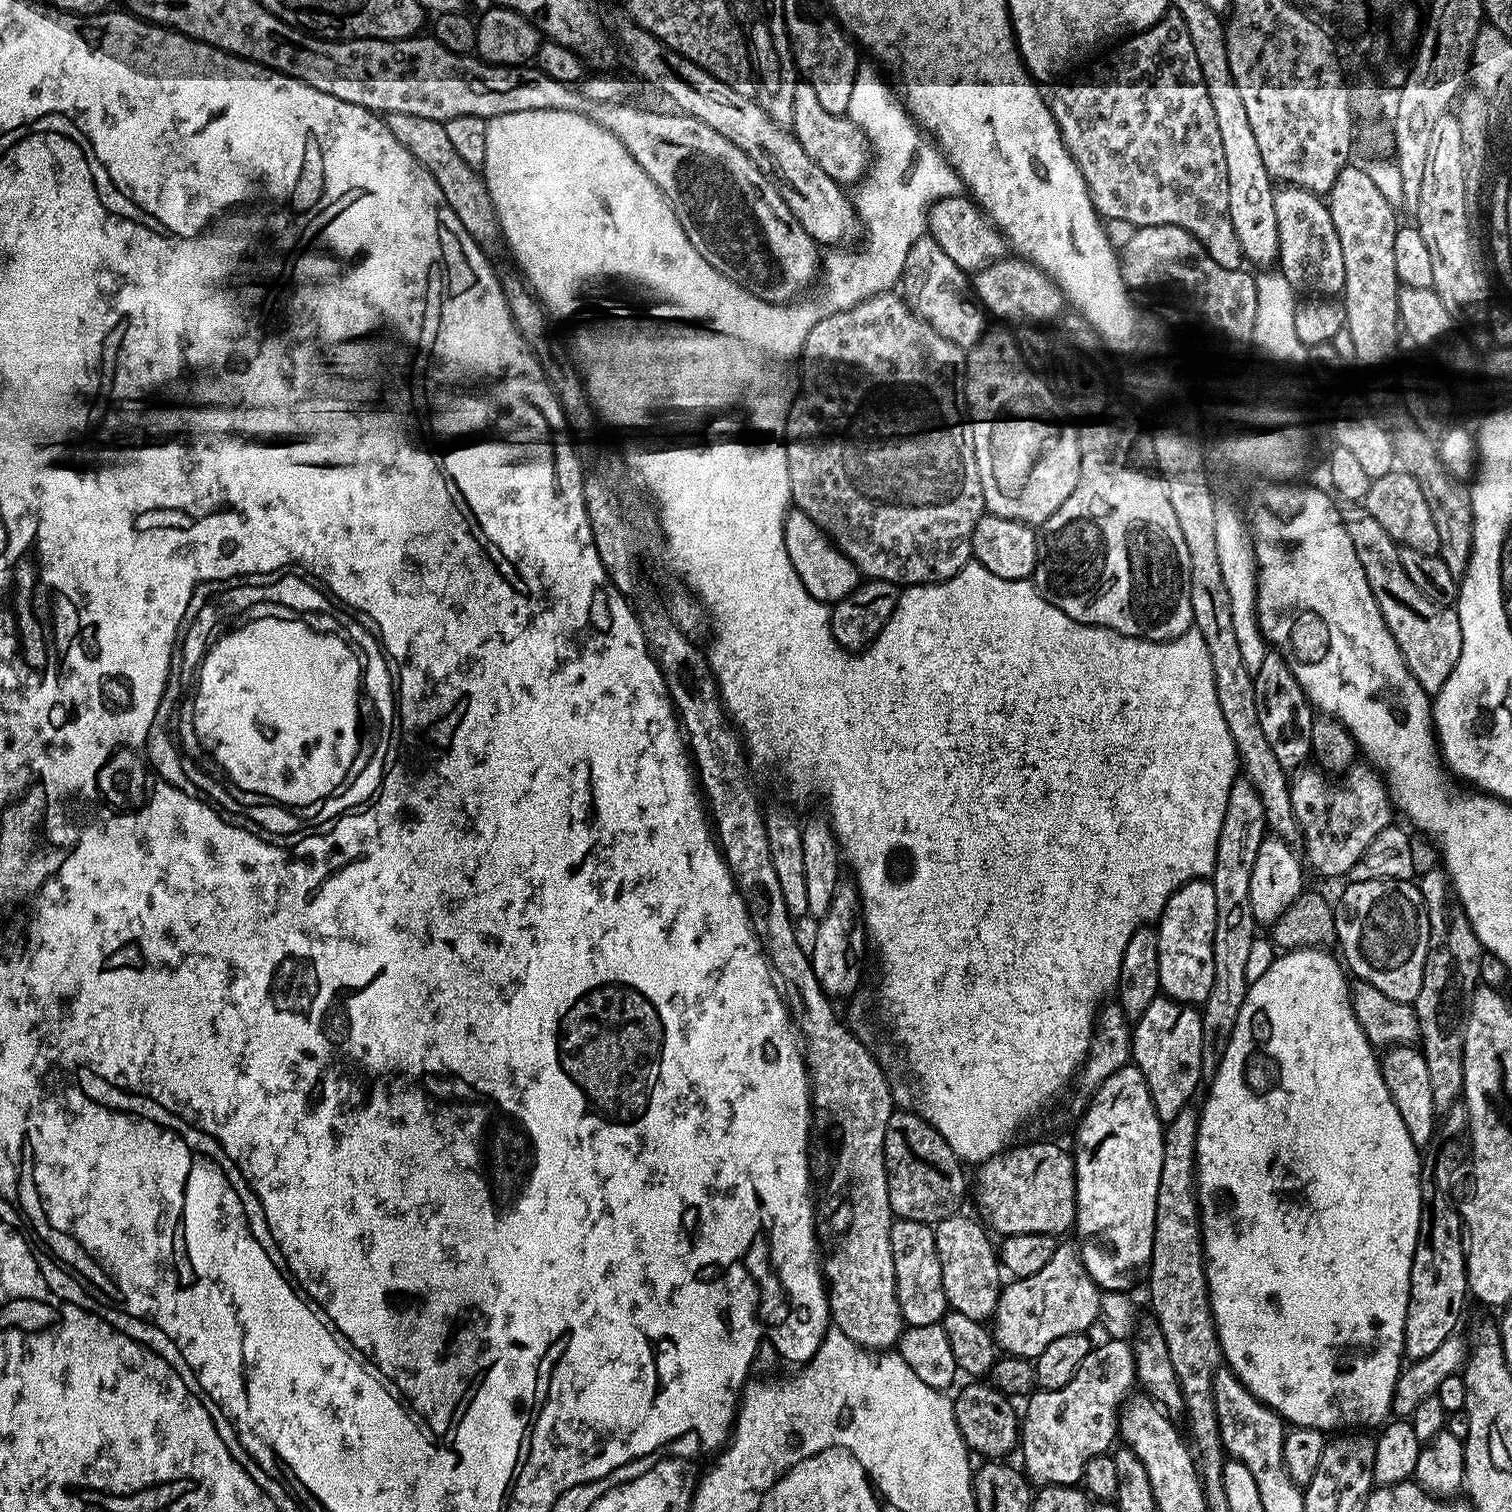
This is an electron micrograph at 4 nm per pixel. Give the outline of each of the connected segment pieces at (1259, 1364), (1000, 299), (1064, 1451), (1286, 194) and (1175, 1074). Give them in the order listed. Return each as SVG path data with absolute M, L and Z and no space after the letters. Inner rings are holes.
M1297 948L1277 955L1273 964L1256 982L1249 984L1248 993L1242 1008L1238 1013L1238 1020L1234 1023L1234 1030L1225 1053L1221 1056L1217 1072L1213 1074L1207 1085L1208 1097L1204 1100L1204 1109L1199 1109L1198 1115L1198 1142L1196 1143L1196 1201L1200 1204L1200 1238L1204 1242L1204 1273L1208 1283L1208 1297L1212 1307L1212 1317L1216 1323L1216 1333L1220 1339L1222 1360L1232 1369L1240 1381L1266 1406L1270 1406L1289 1425L1297 1428L1319 1428L1328 1434L1333 1430L1356 1430L1360 1424L1376 1424L1380 1426L1389 1419L1392 1411L1392 1395L1394 1386L1400 1377L1404 1354L1404 1327L1406 1326L1406 1306L1410 1298L1410 1266L1414 1262L1414 1246L1418 1242L1418 1226L1420 1225L1420 1165L1421 1153L1416 1143L1410 1138L1406 1130L1406 1122L1402 1122L1402 1114L1398 1114L1398 1106L1390 1098L1390 1090L1386 1090L1386 1082L1382 1082L1380 1060L1374 1051L1374 1046L1366 1038L1360 1021L1357 1020L1352 1009L1352 993L1350 980L1342 967L1341 961L1331 956L1331 951L1322 948Z
M1019 258L996 260L990 266L971 273L970 284L974 289L975 299L989 317L1020 320L1016 322L1044 322L1040 320L1056 322L1065 315L1066 301L1060 287L1043 270L1028 260Z
M1108 1338L1104 1342L1097 1343L1082 1358L1082 1366L1078 1366L1066 1386L1049 1392L1036 1390L1027 1397L1028 1409L1022 1412L1018 1448L1024 1451L1022 1471L1033 1485L1079 1485L1086 1462L1105 1455L1117 1443L1118 1409L1133 1395L1132 1387L1138 1384L1136 1359L1127 1339Z
M1280 186L1275 189L1274 214L1278 218L1278 272L1297 294L1308 298L1332 298L1343 293L1346 262L1342 262L1342 242L1334 230L1327 203L1317 193L1304 188Z
M1158 995L1146 1014L1131 1025L1132 1029L1132 1058L1138 1070L1142 1070L1142 1078L1146 1078L1146 1086L1150 1090L1150 1098L1154 1102L1154 1110L1160 1123L1167 1126L1182 1114L1182 1110L1193 1103L1192 1095L1196 1087L1202 1084L1202 1016L1201 1009L1191 1004L1183 1004L1172 1000L1166 995Z

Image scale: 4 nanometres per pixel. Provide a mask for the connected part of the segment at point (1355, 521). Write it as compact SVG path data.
M1363 502L1339 505L1340 517L1346 526L1346 534L1350 534L1350 542L1354 542L1354 554L1358 554L1358 562L1362 562L1362 570L1366 570L1366 582L1370 582L1370 590L1374 590L1374 598L1378 602L1378 610L1382 610L1382 618L1414 678L1418 678L1418 686L1429 694L1435 694L1446 686L1446 678L1458 666L1458 658L1462 654L1462 626L1458 622L1455 607L1430 602L1414 582L1410 582L1410 574L1402 567L1400 548L1396 541L1386 534L1385 528L1370 515Z

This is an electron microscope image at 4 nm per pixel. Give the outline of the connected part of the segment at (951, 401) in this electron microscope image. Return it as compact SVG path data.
M895 291L879 292L850 306L850 310L828 312L813 326L810 334L806 334L798 361L798 391L788 407L782 443L786 450L786 466L790 470L792 504L802 509L828 535L829 540L852 559L865 577L888 580L897 586L938 584L956 576L972 560L972 531L986 509L968 410L966 352L950 342L950 338L942 338L928 320L913 312L903 295Z

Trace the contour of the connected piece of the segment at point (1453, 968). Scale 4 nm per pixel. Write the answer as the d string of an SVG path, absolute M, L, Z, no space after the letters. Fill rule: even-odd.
M1436 866L1430 869L1424 877L1422 876L1419 877L1418 887L1428 915L1428 949L1426 950L1426 966L1422 970L1422 990L1418 990L1418 998L1414 1007L1420 1031L1418 1049L1426 1058L1426 1071L1430 1077L1430 1086L1434 1089L1434 1106L1437 1113L1443 1114L1450 1110L1450 1106L1456 1100L1461 1099L1464 1090L1464 1025L1472 991L1480 984L1482 949L1478 942L1478 934L1474 934L1474 926L1470 918L1466 918L1464 907L1460 905L1460 900L1452 889L1452 880L1448 873L1443 867Z

